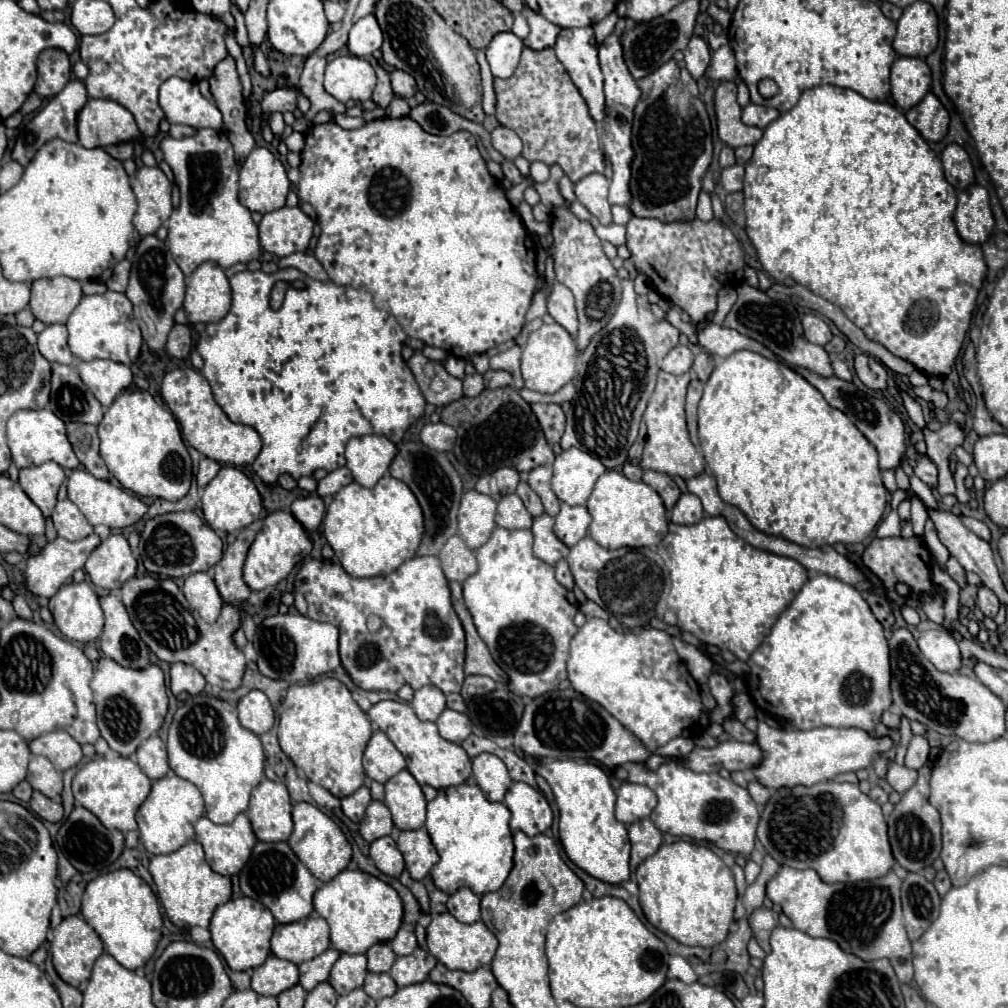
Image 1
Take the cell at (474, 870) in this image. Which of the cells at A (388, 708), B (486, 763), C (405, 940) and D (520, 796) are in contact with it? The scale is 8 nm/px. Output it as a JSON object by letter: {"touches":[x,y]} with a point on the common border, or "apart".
{"A":{"touches":[452,785]},"B":{"touches":[484,793]},"C":"apart","D":{"touches":[510,816]}}

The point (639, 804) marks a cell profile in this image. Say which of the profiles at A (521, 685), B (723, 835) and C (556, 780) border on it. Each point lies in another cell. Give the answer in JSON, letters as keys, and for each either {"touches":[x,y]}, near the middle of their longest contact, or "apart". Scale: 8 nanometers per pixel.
{"A":"apart","B":{"touches":[650,789]},"C":{"touches":[614,810]}}

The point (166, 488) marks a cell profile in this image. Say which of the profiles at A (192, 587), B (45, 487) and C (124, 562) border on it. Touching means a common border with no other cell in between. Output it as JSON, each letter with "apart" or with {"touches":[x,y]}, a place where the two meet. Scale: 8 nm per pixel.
{"A":"apart","B":"apart","C":"apart"}

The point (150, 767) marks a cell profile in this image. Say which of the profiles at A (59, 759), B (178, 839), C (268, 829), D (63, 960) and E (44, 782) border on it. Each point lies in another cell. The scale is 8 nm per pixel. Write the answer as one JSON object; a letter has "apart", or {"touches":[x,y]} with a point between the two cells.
{"A":"apart","B":{"touches":[161,777]},"C":"apart","D":"apart","E":"apart"}

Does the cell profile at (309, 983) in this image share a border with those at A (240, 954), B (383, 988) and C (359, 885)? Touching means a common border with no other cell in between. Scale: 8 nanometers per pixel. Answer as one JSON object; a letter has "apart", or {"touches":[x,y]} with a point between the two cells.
{"A":"apart","B":"apart","C":{"touches":[335,949]}}

